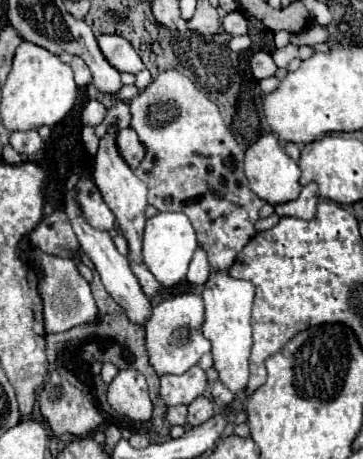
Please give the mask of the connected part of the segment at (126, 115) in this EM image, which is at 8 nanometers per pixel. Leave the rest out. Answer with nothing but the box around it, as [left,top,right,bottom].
[95,102,131,138]

